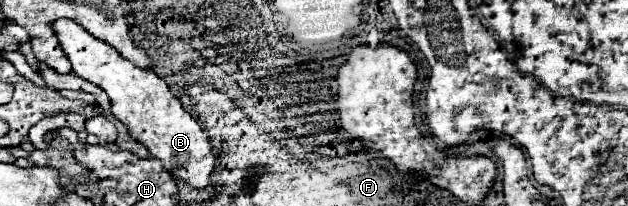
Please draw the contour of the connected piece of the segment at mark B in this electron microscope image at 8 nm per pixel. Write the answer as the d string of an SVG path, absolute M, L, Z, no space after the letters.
M60 19L52 25L56 35L60 37L62 49L72 63L72 71L102 87L112 103L112 113L118 121L124 123L130 137L142 143L150 155L166 165L166 171L176 179L186 183L192 189L204 189L210 183L210 173L214 169L214 155L208 143L208 135L200 125L182 109L180 101L170 93L164 79L160 79L154 71L144 71L126 61L114 47L94 39L84 27L74 21Z

